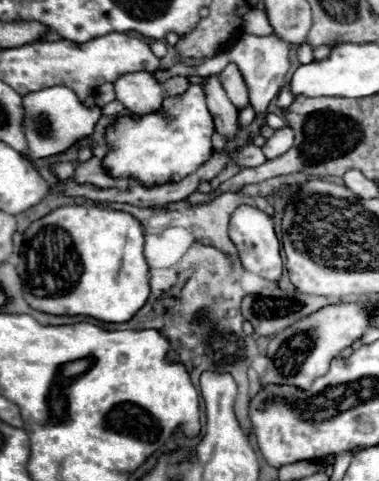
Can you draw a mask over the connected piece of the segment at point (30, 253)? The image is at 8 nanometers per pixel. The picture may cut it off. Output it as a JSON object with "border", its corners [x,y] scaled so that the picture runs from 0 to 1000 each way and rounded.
{"border":[[[169,426],[90,459],[63,484],[63,622],[84,642],[137,655],[237,655],[285,672],[322,672],[375,642],[396,613],[391,547],[380,534],[380,472],[359,451],[259,426]]]}

